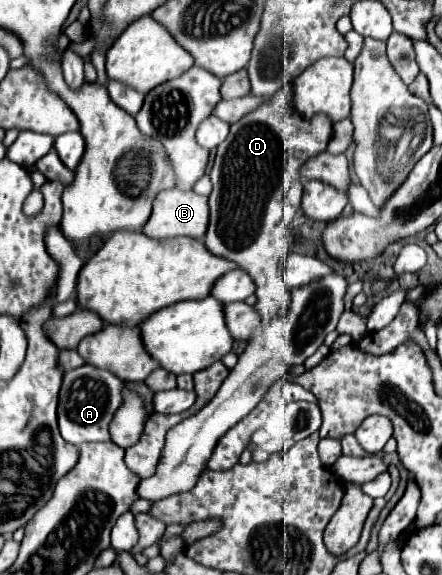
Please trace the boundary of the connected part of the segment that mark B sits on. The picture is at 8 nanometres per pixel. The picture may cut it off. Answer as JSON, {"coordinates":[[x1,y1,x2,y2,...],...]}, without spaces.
{"coordinates":[[170,188,160,192,154,198,154,208,152,208,152,216,146,222,146,226,142,228,142,232,150,238,176,238,176,236,190,236,190,238,198,238,204,240,208,228,208,198,200,196,192,190,184,192,178,188]]}

